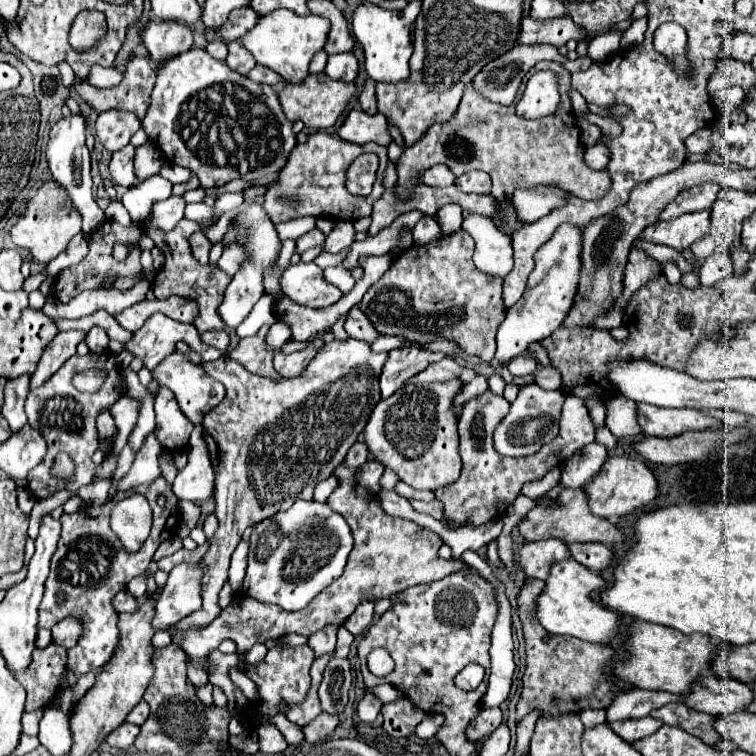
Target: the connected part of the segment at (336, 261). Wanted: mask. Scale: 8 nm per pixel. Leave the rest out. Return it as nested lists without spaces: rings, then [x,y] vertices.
[[[345,248],[337,254],[327,253],[327,251],[323,251],[323,253],[319,255],[319,263],[321,263],[319,267],[321,267],[321,269],[325,269],[325,267],[335,267],[341,265],[348,252],[349,248]]]

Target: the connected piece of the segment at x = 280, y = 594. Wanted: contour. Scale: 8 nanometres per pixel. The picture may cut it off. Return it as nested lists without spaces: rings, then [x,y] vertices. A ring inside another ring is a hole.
[[[295,501],[289,509],[255,525],[249,541],[245,591],[257,601],[275,603],[287,611],[305,609],[343,573],[351,549],[353,535],[339,513],[327,503]]]

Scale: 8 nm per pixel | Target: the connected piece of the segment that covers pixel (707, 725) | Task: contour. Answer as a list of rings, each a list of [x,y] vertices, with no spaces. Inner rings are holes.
[[[667,703],[651,711],[651,715],[665,725],[673,725],[683,729],[685,733],[693,733],[695,737],[703,739],[707,745],[713,745],[721,739],[713,729],[713,719],[715,719],[713,715],[687,709],[683,703]]]

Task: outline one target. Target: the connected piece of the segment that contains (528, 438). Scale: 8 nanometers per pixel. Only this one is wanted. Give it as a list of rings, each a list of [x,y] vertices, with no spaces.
[[[537,383],[525,385],[519,389],[517,399],[511,403],[507,417],[497,425],[493,433],[495,451],[507,457],[525,457],[537,453],[543,445],[547,445],[559,433],[559,417],[563,407],[565,393],[559,391],[545,391]]]

